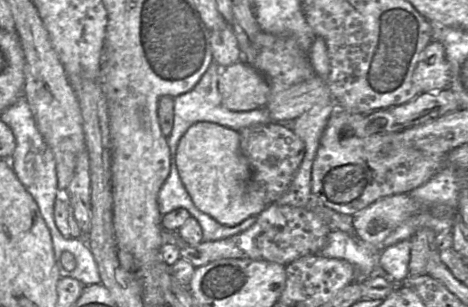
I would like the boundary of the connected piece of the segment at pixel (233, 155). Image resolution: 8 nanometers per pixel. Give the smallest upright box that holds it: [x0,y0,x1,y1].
[176,122,268,225]

